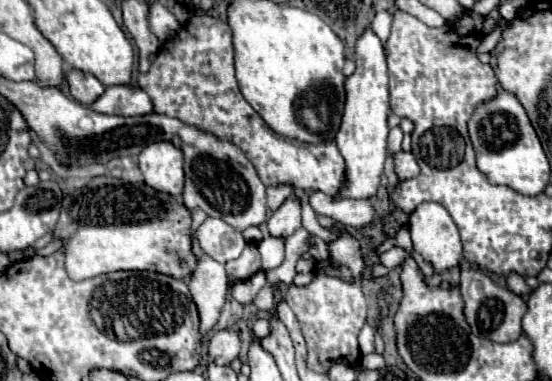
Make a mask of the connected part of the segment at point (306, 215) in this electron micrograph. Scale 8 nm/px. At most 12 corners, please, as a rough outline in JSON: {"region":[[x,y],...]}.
{"region":[[302,201],[302,227],[324,241],[336,237],[318,223],[318,215]]}

